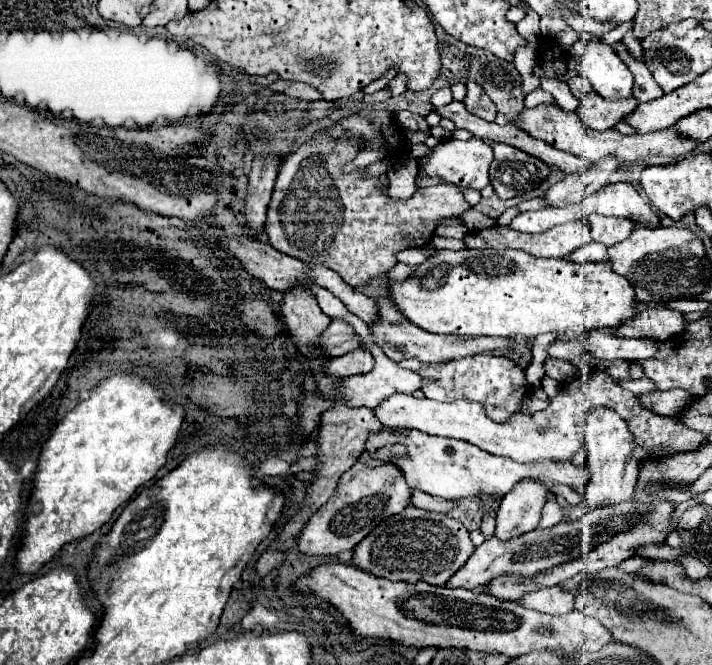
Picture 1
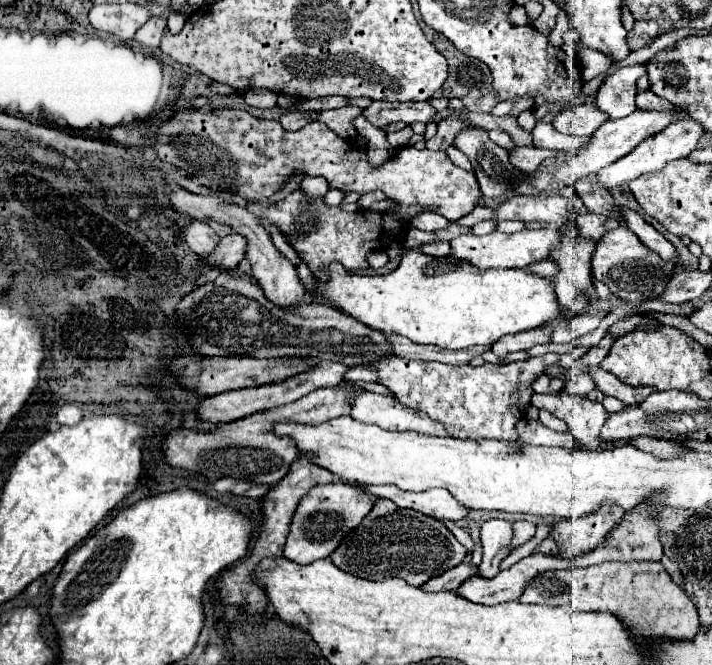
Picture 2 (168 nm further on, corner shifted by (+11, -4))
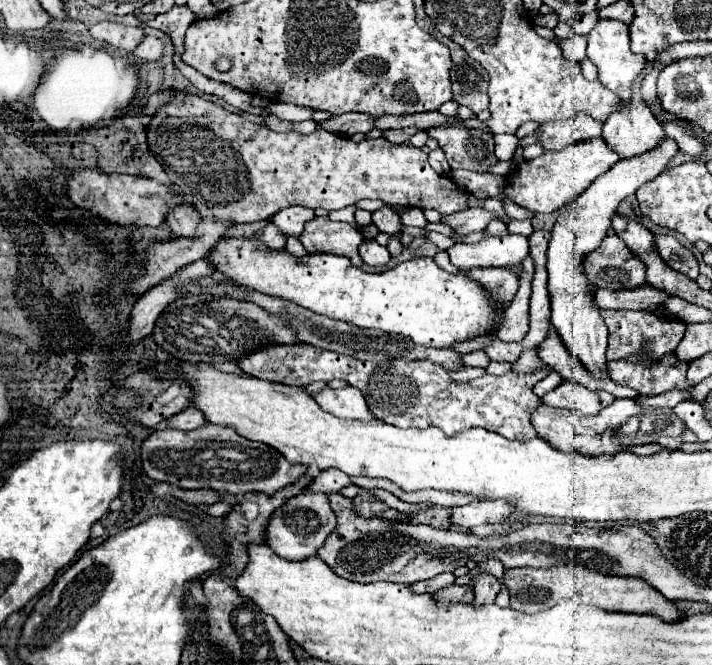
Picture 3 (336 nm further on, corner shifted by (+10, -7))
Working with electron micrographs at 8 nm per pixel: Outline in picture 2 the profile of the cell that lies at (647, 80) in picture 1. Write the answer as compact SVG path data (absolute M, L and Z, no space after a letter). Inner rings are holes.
M639 91L637 93L637 107L643 111L665 111L665 113L673 113L673 119L687 119L689 115L683 113L677 105L657 97L653 91Z

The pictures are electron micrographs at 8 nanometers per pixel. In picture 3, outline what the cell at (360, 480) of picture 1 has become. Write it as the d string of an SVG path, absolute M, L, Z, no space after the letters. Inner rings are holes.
M302 492L300 496L290 498L282 508L278 508L272 514L270 526L268 526L268 546L286 560L302 562L306 558L312 558L318 554L330 532L336 528L336 516L330 508L330 500L326 494L312 494Z

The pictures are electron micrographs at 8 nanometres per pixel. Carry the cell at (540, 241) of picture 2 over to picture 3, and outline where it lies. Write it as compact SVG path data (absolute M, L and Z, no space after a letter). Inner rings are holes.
M522 234L486 236L478 244L454 244L448 254L458 270L512 268L520 266L528 256L528 238Z

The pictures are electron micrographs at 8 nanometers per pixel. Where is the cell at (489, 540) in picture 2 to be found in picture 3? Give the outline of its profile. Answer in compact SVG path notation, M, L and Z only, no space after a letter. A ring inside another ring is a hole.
M478 572L474 574L472 582L474 582L474 602L472 604L474 606L494 604L496 594L500 592L500 580L488 572Z

